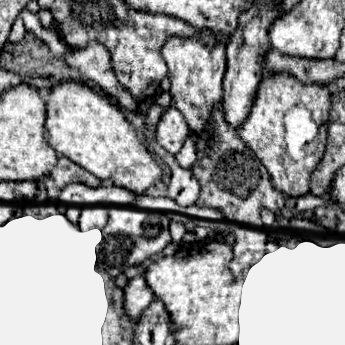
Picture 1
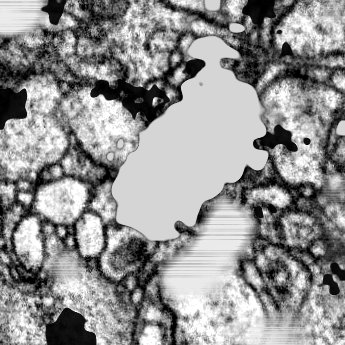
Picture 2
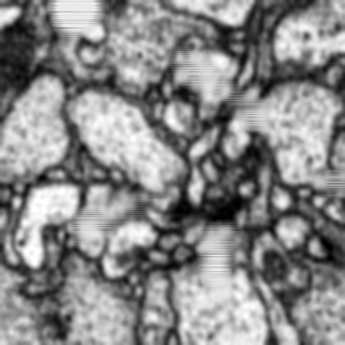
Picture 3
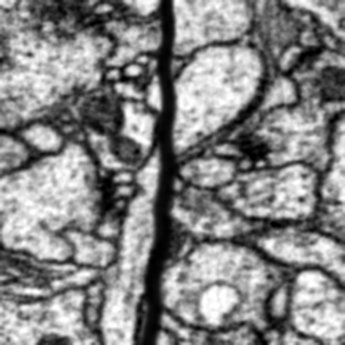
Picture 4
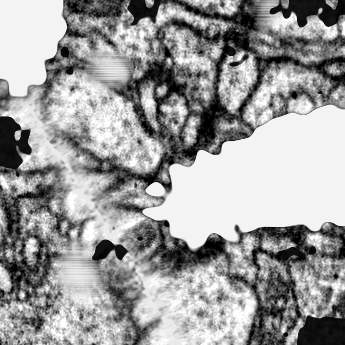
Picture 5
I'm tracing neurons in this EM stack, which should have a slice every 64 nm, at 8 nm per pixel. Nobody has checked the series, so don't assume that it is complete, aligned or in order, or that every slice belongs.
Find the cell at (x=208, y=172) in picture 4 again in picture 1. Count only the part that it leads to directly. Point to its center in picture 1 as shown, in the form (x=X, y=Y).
(x=171, y=134)

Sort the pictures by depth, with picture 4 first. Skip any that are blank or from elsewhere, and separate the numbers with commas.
4, 1, 5, 2, 3

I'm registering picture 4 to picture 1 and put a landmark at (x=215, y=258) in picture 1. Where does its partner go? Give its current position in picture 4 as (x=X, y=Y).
(x=90, y=215)

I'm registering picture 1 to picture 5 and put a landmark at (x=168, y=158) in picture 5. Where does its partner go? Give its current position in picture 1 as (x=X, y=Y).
(x=168, y=176)

